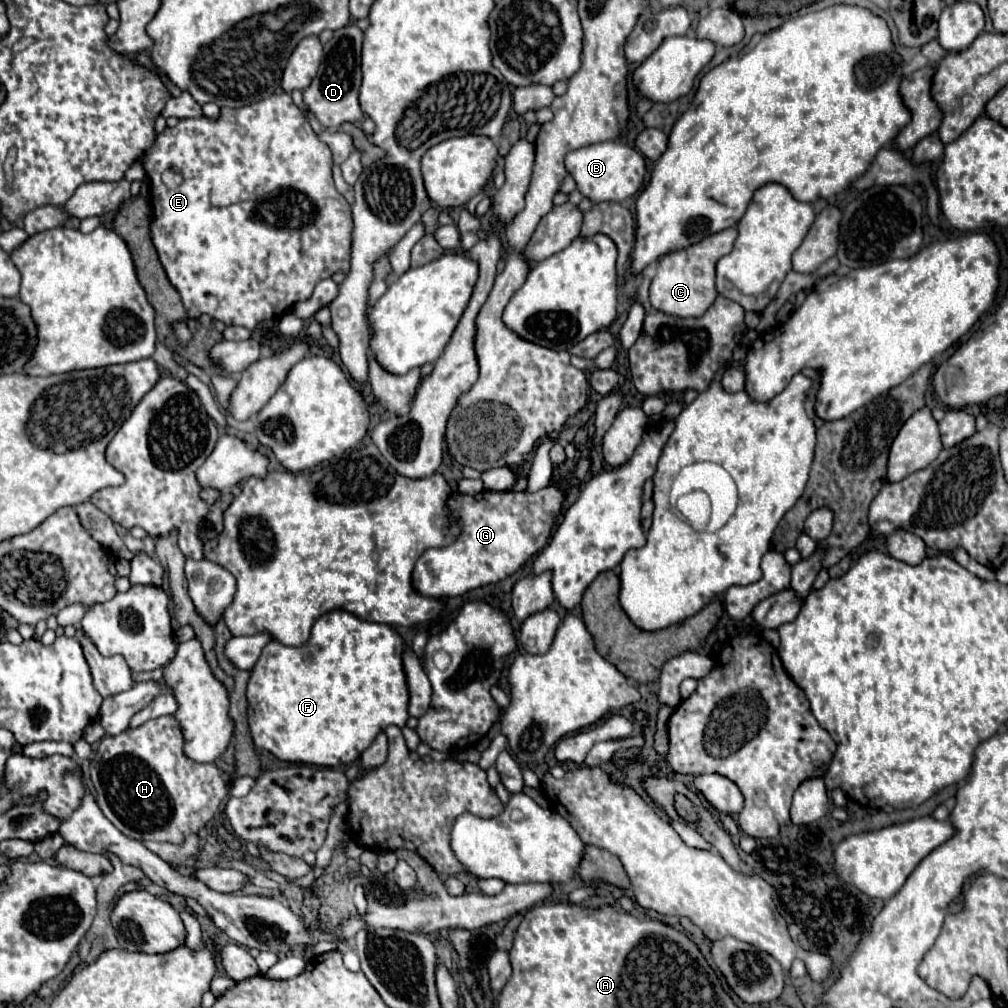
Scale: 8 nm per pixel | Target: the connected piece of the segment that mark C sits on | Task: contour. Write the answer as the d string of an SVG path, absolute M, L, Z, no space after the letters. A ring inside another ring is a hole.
M725 229L719 231L711 237L705 237L703 241L681 249L677 253L669 253L659 261L657 275L651 281L649 287L649 301L651 307L673 317L701 317L705 311L713 305L717 299L717 289L715 289L715 263L719 257L731 253L735 243L735 229Z

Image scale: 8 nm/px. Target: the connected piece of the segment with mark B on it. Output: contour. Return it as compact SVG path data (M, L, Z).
M619 141L595 143L567 153L565 169L575 179L577 189L583 193L583 197L587 197L593 203L623 201L627 197L633 197L641 189L647 173L643 155L637 149L627 147Z

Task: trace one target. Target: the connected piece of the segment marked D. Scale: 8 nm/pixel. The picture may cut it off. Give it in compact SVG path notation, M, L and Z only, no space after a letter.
M345 25L333 33L333 39L325 45L323 63L311 81L311 85L303 91L303 101L309 111L317 117L317 121L327 129L337 129L341 123L355 123L363 117L359 107L359 85L361 85L361 41L363 31L357 25Z

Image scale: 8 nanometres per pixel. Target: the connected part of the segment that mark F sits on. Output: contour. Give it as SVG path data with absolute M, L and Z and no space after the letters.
M329 611L319 617L303 647L285 647L279 641L269 641L247 683L247 719L255 749L269 751L281 761L291 763L319 767L353 763L385 727L405 727L409 719L409 691L401 661L403 651L403 639L389 625L361 621L347 611Z

